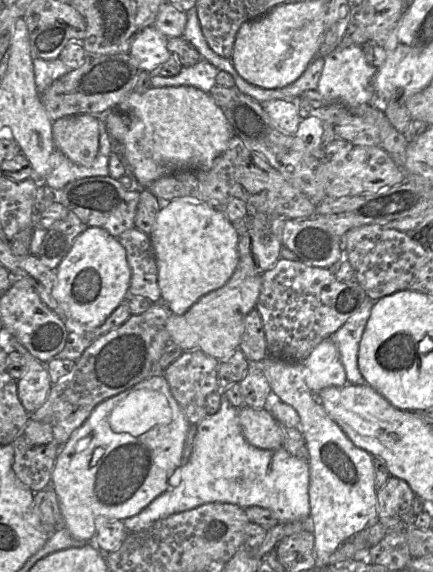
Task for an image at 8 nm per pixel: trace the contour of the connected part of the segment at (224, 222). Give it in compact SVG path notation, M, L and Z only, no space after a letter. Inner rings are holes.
M193 197L175 198L161 208L150 238L161 301L172 314L185 314L202 296L225 285L239 262L240 235L232 222L220 209Z

